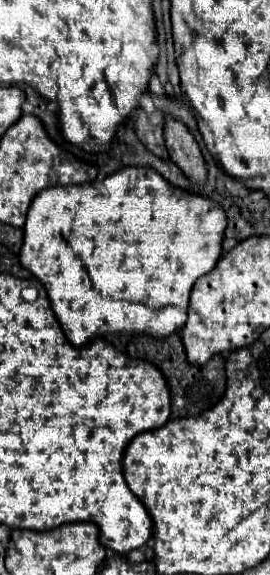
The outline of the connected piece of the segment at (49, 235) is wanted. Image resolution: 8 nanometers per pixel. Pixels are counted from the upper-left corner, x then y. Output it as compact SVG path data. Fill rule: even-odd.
M123 167L119 171L115 171L113 175L105 177L103 181L97 183L83 183L83 185L55 185L49 189L43 189L41 193L37 193L37 197L33 199L29 213L27 213L27 223L23 227L23 247L19 253L19 261L25 269L29 269L47 289L49 301L51 301L51 309L55 311L65 335L69 337L69 341L73 345L83 345L91 339L95 339L97 335L107 335L107 333L125 333L125 331L139 331L139 333L147 333L153 337L167 337L175 331L179 331L185 321L187 321L187 305L189 305L189 293L193 283L209 273L217 261L221 259L223 253L223 237L225 237L225 229L227 229L227 213L225 209L215 203L211 197L203 197L203 195L195 195L189 193L185 189L173 187L169 185L153 167Z

